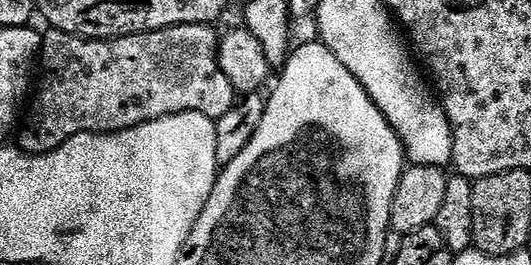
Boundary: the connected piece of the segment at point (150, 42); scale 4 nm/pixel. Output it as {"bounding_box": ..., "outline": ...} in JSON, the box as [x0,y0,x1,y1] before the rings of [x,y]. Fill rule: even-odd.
{"bounding_box":[17,24,236,155],"outline":[[[182,24],[172,28],[162,28],[156,32],[142,32],[136,36],[118,36],[116,40],[89,40],[85,36],[74,36],[68,32],[51,30],[43,36],[43,46],[41,49],[41,72],[43,68],[43,89],[39,92],[39,97],[35,100],[35,109],[31,112],[31,121],[23,128],[23,137],[17,141],[18,147],[24,152],[31,152],[33,155],[45,155],[47,152],[55,152],[63,147],[65,142],[69,142],[77,134],[86,132],[117,132],[125,131],[127,128],[137,127],[139,124],[151,123],[166,116],[185,114],[186,112],[200,112],[207,115],[213,121],[225,118],[229,107],[227,99],[236,95],[233,82],[225,78],[225,70],[219,65],[219,43],[220,33],[215,33],[216,29],[210,24]]]}

